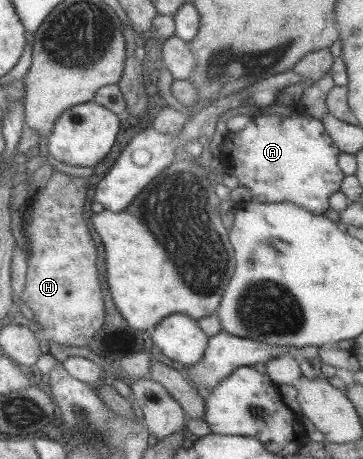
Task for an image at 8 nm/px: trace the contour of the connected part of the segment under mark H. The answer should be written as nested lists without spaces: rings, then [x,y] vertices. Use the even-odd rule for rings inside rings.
[[[55,171],[46,187],[32,199],[28,207],[28,239],[32,250],[27,261],[26,286],[20,295],[20,301],[32,309],[40,326],[44,328],[47,341],[69,346],[89,345],[105,319],[103,289],[99,285],[97,271],[97,249],[87,223],[83,220],[85,191],[87,183],[83,179]]]

